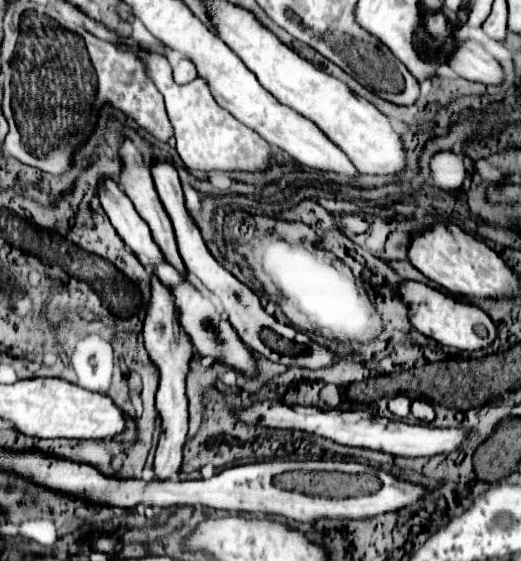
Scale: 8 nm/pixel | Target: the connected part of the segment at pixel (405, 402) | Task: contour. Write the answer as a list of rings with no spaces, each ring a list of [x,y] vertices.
[[[397,395],[389,401],[389,411],[399,417],[399,419],[405,419],[411,415],[411,399],[407,395]]]

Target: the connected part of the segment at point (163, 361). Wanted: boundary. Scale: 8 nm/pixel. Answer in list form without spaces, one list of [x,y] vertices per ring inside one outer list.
[[[151,277],[153,285],[153,301],[149,303],[145,327],[143,327],[143,339],[145,349],[155,363],[159,371],[159,389],[157,389],[157,411],[163,419],[163,433],[155,451],[155,463],[153,473],[157,481],[167,481],[173,473],[181,471],[183,463],[183,445],[187,437],[187,395],[185,395],[185,379],[189,373],[189,361],[193,357],[193,349],[189,345],[189,337],[185,337],[185,331],[181,329],[177,321],[177,309],[173,309],[173,297],[169,297],[169,291]]]

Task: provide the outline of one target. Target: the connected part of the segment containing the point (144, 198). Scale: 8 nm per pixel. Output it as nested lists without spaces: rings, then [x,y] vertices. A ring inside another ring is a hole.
[[[125,141],[125,143],[121,145],[119,153],[121,153],[121,159],[125,161],[125,177],[123,177],[123,181],[125,181],[125,195],[133,201],[137,213],[147,221],[147,225],[149,225],[149,229],[151,229],[151,233],[153,233],[153,239],[157,241],[157,245],[161,245],[161,251],[165,253],[165,257],[169,257],[169,261],[173,261],[173,265],[177,265],[177,269],[181,269],[181,273],[187,273],[185,267],[183,267],[183,261],[181,261],[181,257],[179,257],[179,251],[177,251],[177,243],[175,243],[175,235],[173,235],[171,221],[169,221],[169,217],[167,217],[167,213],[165,213],[165,209],[163,209],[159,197],[157,197],[157,191],[155,191],[151,173],[149,173],[149,169],[143,165],[139,151],[135,149],[135,145],[133,145],[131,141]]]

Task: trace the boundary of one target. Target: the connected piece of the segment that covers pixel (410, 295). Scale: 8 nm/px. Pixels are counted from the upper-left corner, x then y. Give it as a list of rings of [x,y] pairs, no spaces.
[[[403,281],[399,285],[399,297],[409,305],[409,317],[413,327],[425,337],[435,339],[441,345],[447,345],[459,351],[481,351],[497,339],[497,327],[491,321],[491,317],[483,313],[479,307],[469,305],[461,299],[455,299],[453,295],[441,293],[423,283]]]

